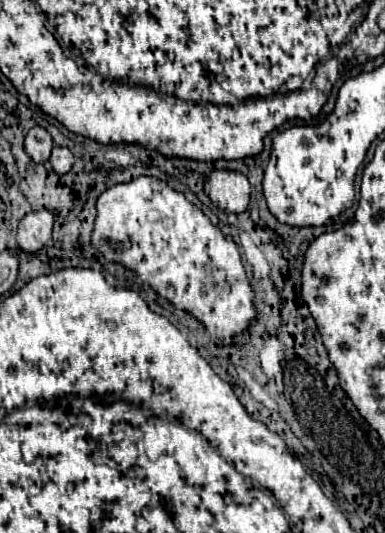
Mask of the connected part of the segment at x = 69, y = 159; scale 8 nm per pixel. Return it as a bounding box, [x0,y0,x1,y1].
[50,146,74,174]

